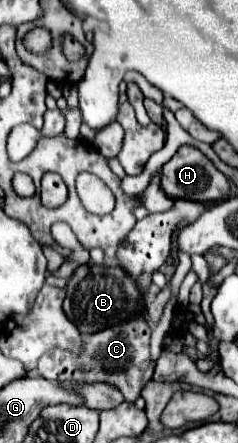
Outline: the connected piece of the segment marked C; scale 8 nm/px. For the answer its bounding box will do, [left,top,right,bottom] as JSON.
[38,311,154,403]

